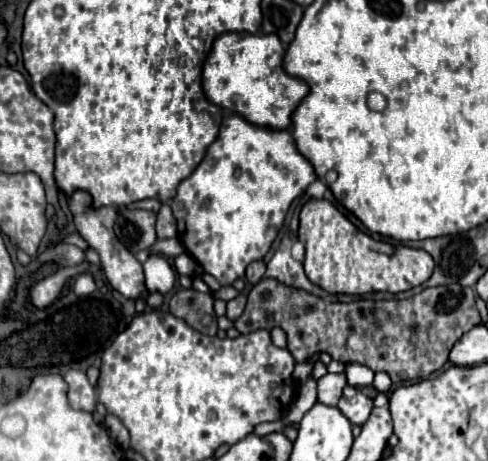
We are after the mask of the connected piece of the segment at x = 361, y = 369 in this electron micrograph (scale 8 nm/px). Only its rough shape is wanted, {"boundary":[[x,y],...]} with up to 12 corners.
{"boundary":[[347,363],[347,385],[367,387],[373,371],[361,363]]}

